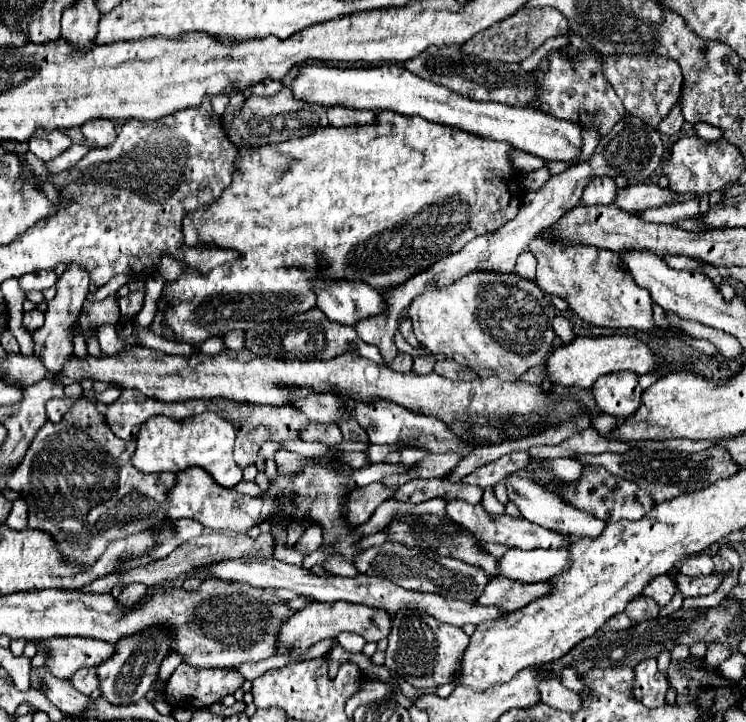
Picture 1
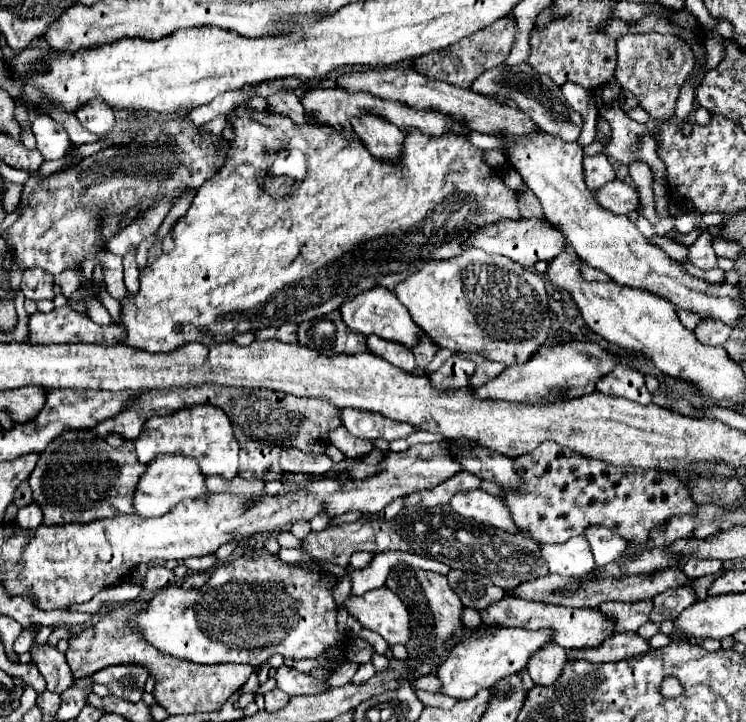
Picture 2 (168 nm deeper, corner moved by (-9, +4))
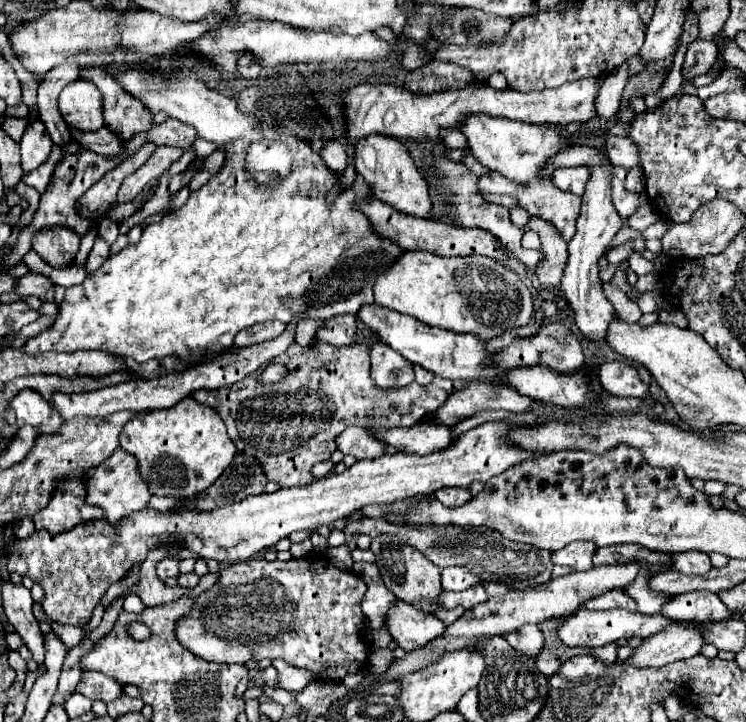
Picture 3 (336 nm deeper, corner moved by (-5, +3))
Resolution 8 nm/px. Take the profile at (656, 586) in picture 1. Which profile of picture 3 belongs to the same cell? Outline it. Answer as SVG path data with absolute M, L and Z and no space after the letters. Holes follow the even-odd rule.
M686 592L680 596L672 596L664 602L662 616L670 620L696 620L696 622L708 622L708 620L726 620L730 616L730 610L722 604L722 600L714 592Z

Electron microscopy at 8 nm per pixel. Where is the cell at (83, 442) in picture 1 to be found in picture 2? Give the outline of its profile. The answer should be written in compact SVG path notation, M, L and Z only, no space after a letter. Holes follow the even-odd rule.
M66 431L40 455L28 483L44 511L46 525L72 521L86 523L100 517L114 517L118 513L132 513L134 485L138 483L142 469L144 465L138 463L132 441L124 441L122 447L114 449L106 441L94 437L92 431Z

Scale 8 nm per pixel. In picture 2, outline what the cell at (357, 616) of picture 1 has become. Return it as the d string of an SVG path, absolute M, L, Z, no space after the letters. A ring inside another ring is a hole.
M388 587L368 591L362 597L350 597L346 609L366 629L380 633L386 643L406 645L410 641L410 613L400 597Z

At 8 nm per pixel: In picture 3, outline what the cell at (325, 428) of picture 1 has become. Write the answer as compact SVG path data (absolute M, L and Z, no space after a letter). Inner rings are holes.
M350 426L346 428L338 438L336 438L338 450L342 454L352 454L358 460L362 458L378 458L384 454L386 444L376 440L372 434L362 430L360 426Z

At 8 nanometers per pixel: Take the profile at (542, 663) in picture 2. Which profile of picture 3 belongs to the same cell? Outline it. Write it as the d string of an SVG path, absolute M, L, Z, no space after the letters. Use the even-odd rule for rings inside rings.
M526 624L526 626L506 634L504 638L510 642L510 646L514 650L526 654L528 658L536 658L536 654L540 654L540 650L544 646L544 638L536 624Z

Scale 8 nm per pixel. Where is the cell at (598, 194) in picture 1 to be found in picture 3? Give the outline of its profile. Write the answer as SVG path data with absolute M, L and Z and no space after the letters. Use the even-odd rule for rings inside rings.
M586 166L558 168L552 174L552 182L560 190L568 190L568 192L574 192L574 194L584 194L588 178L590 178L590 168L586 168Z

